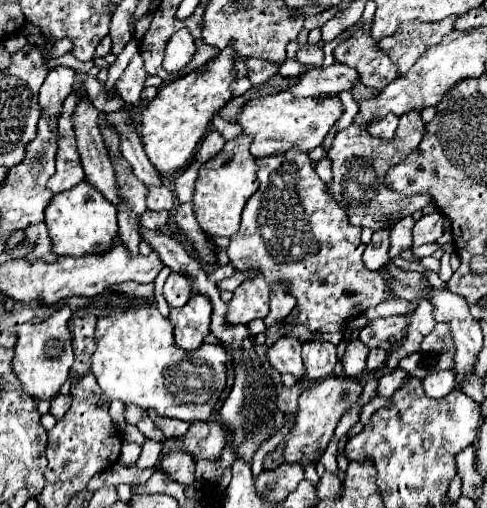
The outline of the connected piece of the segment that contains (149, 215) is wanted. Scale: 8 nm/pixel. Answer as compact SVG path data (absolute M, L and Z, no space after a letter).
M146 210L142 216L140 216L140 224L144 228L160 228L168 222L170 214L168 212L154 212L154 210Z

